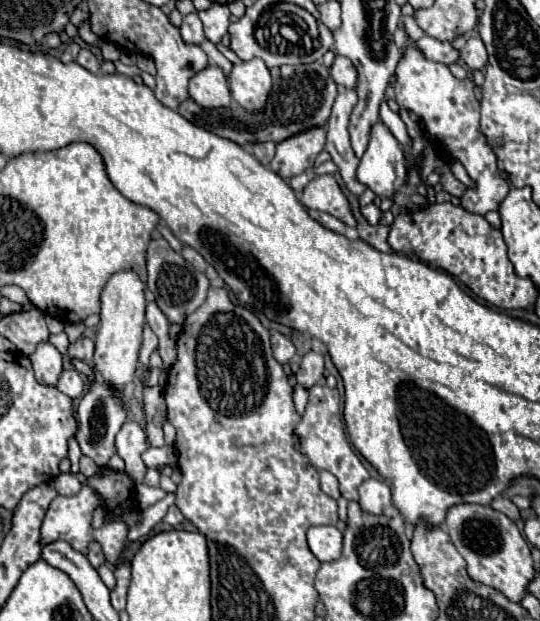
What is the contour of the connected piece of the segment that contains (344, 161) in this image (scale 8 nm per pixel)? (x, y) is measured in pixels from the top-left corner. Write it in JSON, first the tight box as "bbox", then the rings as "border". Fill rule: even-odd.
{"bbox":[326,90,366,194],"border":[[[344,90],[336,96],[332,114],[326,122],[326,128],[328,128],[326,152],[332,156],[332,162],[338,166],[346,188],[352,194],[362,194],[366,190],[366,186],[356,180],[356,168],[358,168],[360,160],[352,152],[350,138],[348,138],[348,120],[350,120],[352,108],[356,106],[356,100],[358,100],[356,90]]]}

